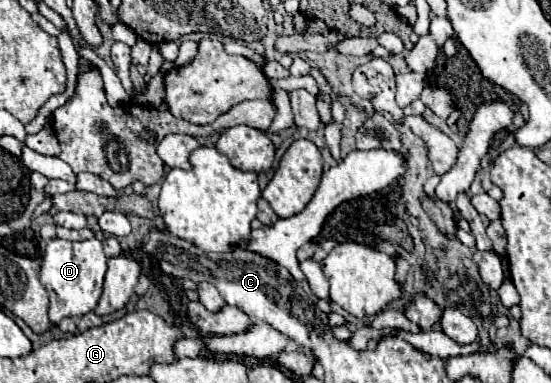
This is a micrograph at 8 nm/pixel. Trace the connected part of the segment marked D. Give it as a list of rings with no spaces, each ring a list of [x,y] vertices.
[[[50,239],[42,257],[42,269],[40,269],[40,283],[48,291],[50,307],[48,307],[48,319],[52,325],[58,325],[64,317],[76,317],[84,315],[88,311],[94,311],[98,305],[98,299],[102,295],[102,281],[106,273],[106,261],[108,257],[102,251],[102,243],[98,239],[74,243],[66,239]]]

